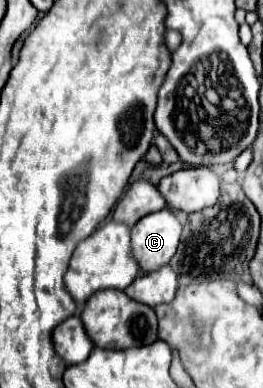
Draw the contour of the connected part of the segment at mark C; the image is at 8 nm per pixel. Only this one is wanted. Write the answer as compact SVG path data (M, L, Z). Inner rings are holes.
M161 209L139 219L131 229L131 253L143 273L157 271L175 255L181 223L171 209Z

